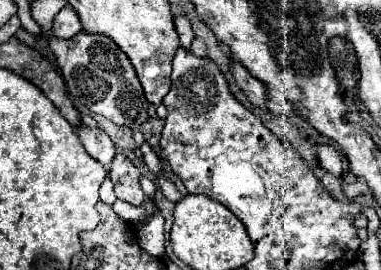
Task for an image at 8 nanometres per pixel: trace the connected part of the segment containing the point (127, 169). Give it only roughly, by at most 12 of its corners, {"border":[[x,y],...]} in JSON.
{"border":[[123,153],[113,157],[109,179],[115,195],[143,205],[139,167]]}

